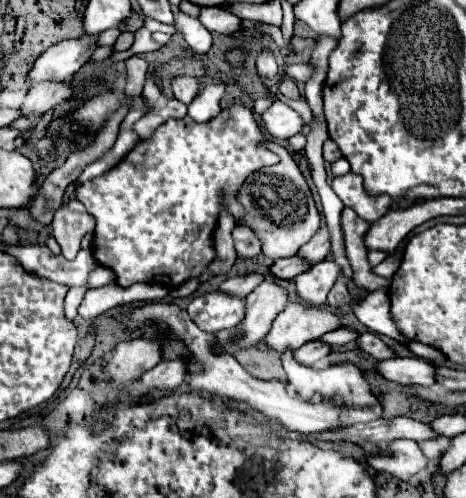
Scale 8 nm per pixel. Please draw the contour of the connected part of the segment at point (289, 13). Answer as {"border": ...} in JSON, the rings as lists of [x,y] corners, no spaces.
{"border":[[[286,1],[281,2],[282,10],[283,10],[283,21],[282,21],[282,34],[284,34],[284,38],[286,40],[290,40],[292,38],[292,30],[294,30],[294,20],[296,20],[296,16],[294,16],[294,10],[292,10],[292,6]]]}

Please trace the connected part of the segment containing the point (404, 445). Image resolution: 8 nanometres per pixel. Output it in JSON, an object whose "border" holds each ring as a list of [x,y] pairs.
{"border":[[[394,440],[390,444],[392,456],[368,456],[368,464],[378,472],[388,472],[400,480],[410,480],[428,466],[428,458],[422,454],[414,440]]]}

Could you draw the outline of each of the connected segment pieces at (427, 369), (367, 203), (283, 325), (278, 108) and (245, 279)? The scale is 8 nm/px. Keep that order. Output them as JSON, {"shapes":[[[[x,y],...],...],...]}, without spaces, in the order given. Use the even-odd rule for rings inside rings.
{"shapes":[[[[392,358],[378,362],[378,372],[398,384],[432,386],[436,382],[436,364],[422,358]]],[[[354,172],[336,176],[332,180],[332,188],[338,194],[338,198],[344,202],[344,206],[352,208],[358,216],[362,216],[362,220],[368,220],[370,224],[374,220],[380,220],[390,210],[390,204],[394,204],[390,196],[370,196],[364,190],[362,178]]],[[[292,302],[276,316],[264,340],[272,350],[284,352],[286,348],[296,350],[306,342],[318,340],[336,328],[340,328],[340,318],[326,306]]],[[[276,100],[264,114],[262,114],[264,130],[274,138],[292,138],[304,126],[304,120],[298,112],[294,112],[288,104]]],[[[252,272],[252,274],[244,274],[244,276],[234,276],[234,278],[226,278],[224,284],[220,286],[222,292],[226,294],[236,294],[236,296],[248,296],[260,282],[264,280],[262,272]]]]}

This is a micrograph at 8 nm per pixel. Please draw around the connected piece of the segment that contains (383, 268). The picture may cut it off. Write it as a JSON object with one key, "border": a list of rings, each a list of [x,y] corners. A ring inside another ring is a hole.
{"border":[[[408,234],[404,240],[402,240],[402,244],[398,244],[398,248],[382,262],[382,264],[378,264],[376,268],[374,268],[374,274],[378,274],[378,276],[384,276],[384,278],[392,278],[394,276],[394,272],[398,270],[398,266],[400,266],[400,262],[402,262],[402,256],[404,256],[404,250],[406,250],[406,246],[408,246],[408,242],[410,242],[410,238],[412,238],[414,234]]]}

